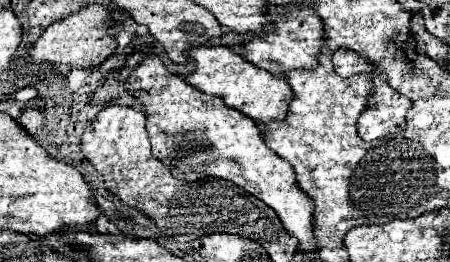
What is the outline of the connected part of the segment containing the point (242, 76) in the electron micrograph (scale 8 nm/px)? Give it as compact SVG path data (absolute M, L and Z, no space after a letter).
M194 46L190 50L190 58L194 60L194 70L186 78L186 82L196 90L222 98L226 106L242 110L256 124L266 124L274 120L282 122L286 118L292 90L282 76L274 76L262 68L256 68L228 46Z

